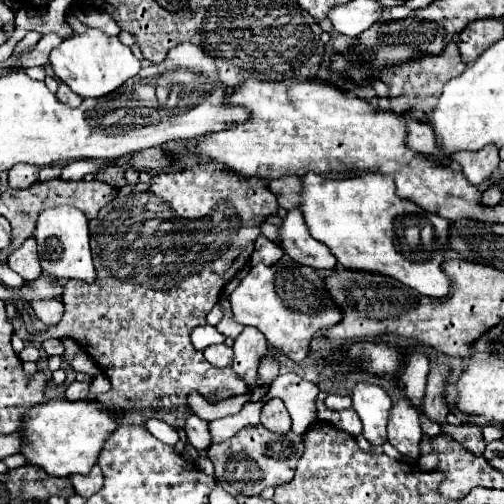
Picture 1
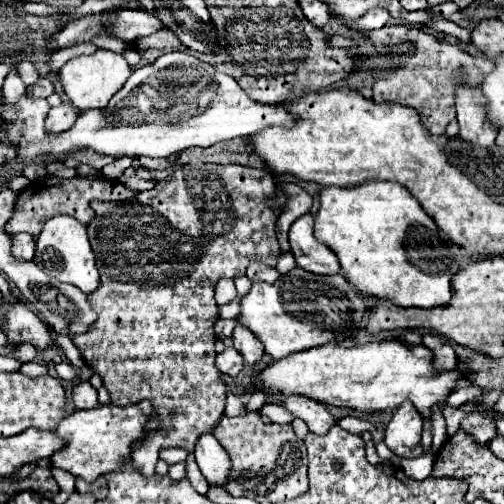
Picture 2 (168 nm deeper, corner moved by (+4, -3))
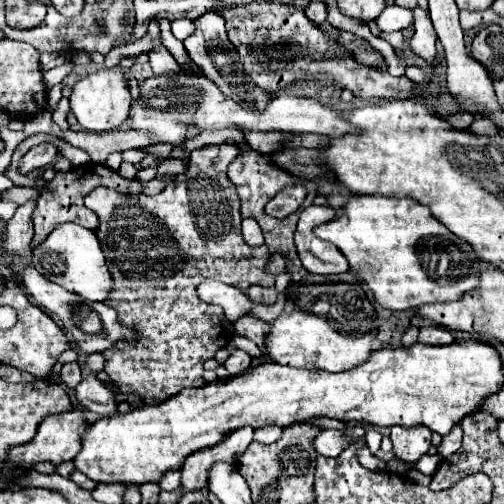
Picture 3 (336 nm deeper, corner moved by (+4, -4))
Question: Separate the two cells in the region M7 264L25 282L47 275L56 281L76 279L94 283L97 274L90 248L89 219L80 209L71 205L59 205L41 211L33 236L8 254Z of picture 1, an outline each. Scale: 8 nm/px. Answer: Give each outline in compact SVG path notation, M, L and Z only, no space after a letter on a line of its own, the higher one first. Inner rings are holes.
M59 205L43 210L33 234L44 275L56 281L79 280L94 283L97 278L90 248L89 219L76 207Z
M33 236L28 237L17 249L8 254L7 264L25 282L34 281L44 275L37 253L37 241Z

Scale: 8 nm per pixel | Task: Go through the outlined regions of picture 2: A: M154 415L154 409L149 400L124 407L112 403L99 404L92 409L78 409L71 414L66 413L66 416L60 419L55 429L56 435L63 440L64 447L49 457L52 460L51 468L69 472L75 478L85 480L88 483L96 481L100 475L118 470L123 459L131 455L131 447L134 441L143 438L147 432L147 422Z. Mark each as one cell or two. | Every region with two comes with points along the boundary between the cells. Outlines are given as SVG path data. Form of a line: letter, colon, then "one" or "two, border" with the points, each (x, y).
A: one

